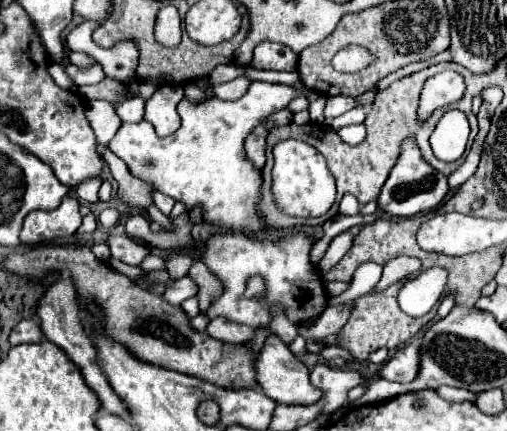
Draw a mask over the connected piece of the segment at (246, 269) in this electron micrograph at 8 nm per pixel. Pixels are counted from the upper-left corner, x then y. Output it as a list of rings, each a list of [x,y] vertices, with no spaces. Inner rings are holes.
[[[217,232],[209,240],[201,258],[205,260],[209,270],[217,278],[223,280],[225,292],[223,292],[223,296],[219,296],[213,302],[213,306],[207,308],[207,316],[209,318],[225,316],[225,318],[231,318],[231,320],[241,322],[241,324],[267,326],[271,320],[269,306],[283,304],[287,310],[287,316],[295,322],[317,318],[325,308],[327,296],[325,296],[325,290],[321,284],[319,270],[313,268],[313,264],[309,260],[311,246],[313,246],[313,240],[307,238],[305,234],[293,234],[293,236],[287,236],[279,242],[275,242],[275,244],[271,244],[271,242],[263,244],[259,240],[251,240],[243,234]],[[255,274],[265,278],[265,284],[267,284],[267,298],[265,300],[243,298],[245,282]]]

